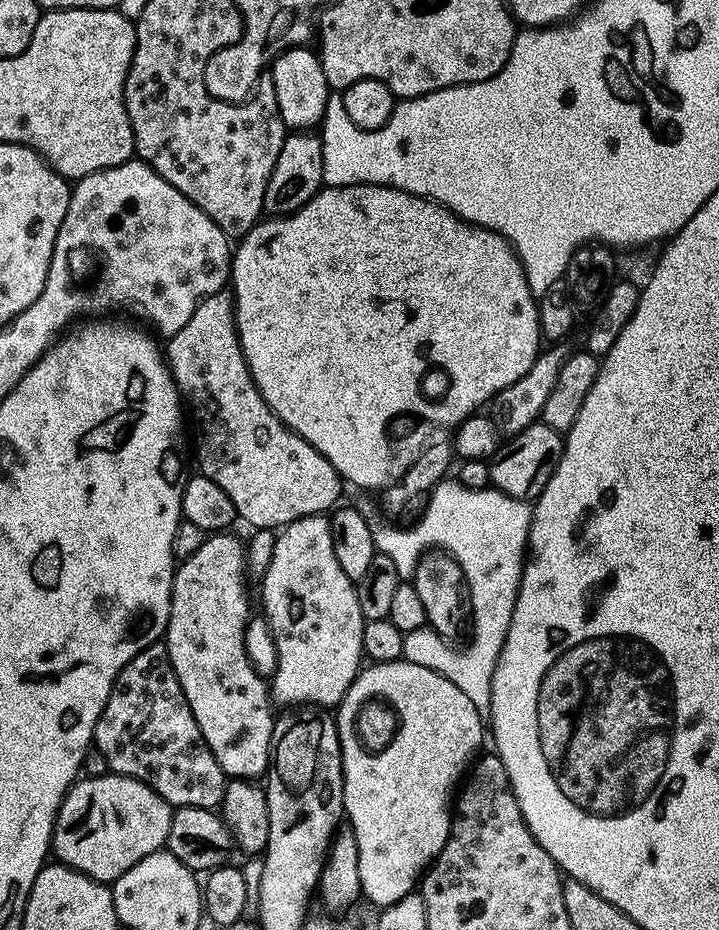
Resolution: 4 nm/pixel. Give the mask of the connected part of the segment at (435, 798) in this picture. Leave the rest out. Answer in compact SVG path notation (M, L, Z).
M403 658L361 667L356 681L335 709L334 717L343 764L343 815L354 830L354 838L358 838L360 890L363 899L376 904L377 909L389 908L417 887L428 865L446 846L452 833L454 793L470 761L481 751L480 743L486 740L486 724L478 710L474 710L474 702L454 682Z

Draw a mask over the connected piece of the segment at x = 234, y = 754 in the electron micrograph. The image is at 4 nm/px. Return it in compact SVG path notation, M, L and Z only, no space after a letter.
M225 530L209 535L190 554L188 560L179 561L172 578L172 601L168 630L162 643L168 647L168 661L182 686L182 694L206 738L206 746L218 758L225 777L255 781L269 769L272 755L274 701L269 685L256 673L248 648L244 645L244 631L248 628L248 584L244 581L244 544L231 531Z

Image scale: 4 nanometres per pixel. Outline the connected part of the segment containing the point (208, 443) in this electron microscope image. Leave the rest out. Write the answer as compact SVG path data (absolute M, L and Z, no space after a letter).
M231 291L215 292L207 296L194 310L194 314L190 314L190 322L186 322L186 326L182 326L182 330L178 330L178 334L167 337L166 344L168 344L166 366L171 370L176 388L180 392L181 401L183 401L187 411L190 413L191 423L192 420L196 423L196 464L200 467L197 468L199 475L218 482L218 486L222 486L222 490L226 490L230 502L234 502L234 510L241 521L245 520L246 523L253 524L256 528L273 528L273 530L279 530L285 524L294 523L298 518L319 516L337 507L338 501L336 499L340 496L342 481L340 475L334 470L334 466L330 466L330 462L326 458L322 458L322 454L318 454L318 450L314 450L314 446L310 446L310 442L303 440L297 432L291 432L273 414L270 406L262 398L262 394L257 390L256 384L252 380L248 364L244 361L244 355L240 349L240 340L236 337L236 318Z

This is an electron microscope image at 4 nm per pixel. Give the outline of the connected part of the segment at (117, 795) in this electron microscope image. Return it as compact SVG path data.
M85 775L77 779L64 799L59 801L50 852L68 868L86 874L100 884L111 885L122 878L130 866L167 845L174 809L141 780L107 775Z

